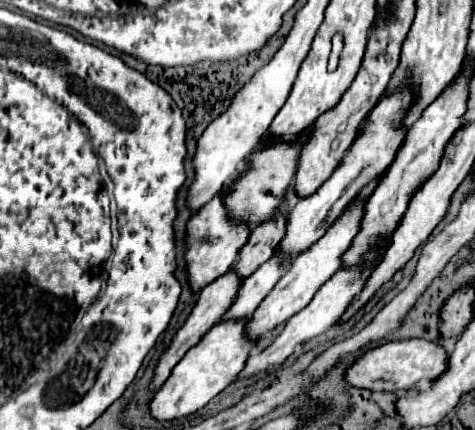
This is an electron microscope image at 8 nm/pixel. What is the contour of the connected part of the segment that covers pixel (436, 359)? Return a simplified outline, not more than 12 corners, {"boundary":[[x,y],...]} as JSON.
{"boundary":[[427,339],[367,351],[345,379],[351,387],[395,393],[449,367]]}

